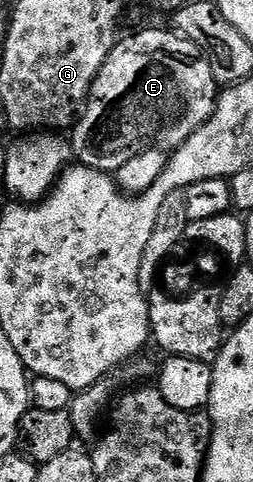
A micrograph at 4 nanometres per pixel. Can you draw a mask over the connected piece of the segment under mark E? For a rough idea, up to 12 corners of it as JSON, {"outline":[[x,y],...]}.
{"outline":[[122,36],[71,130],[80,164],[116,174],[178,149],[219,86],[198,45]]}

